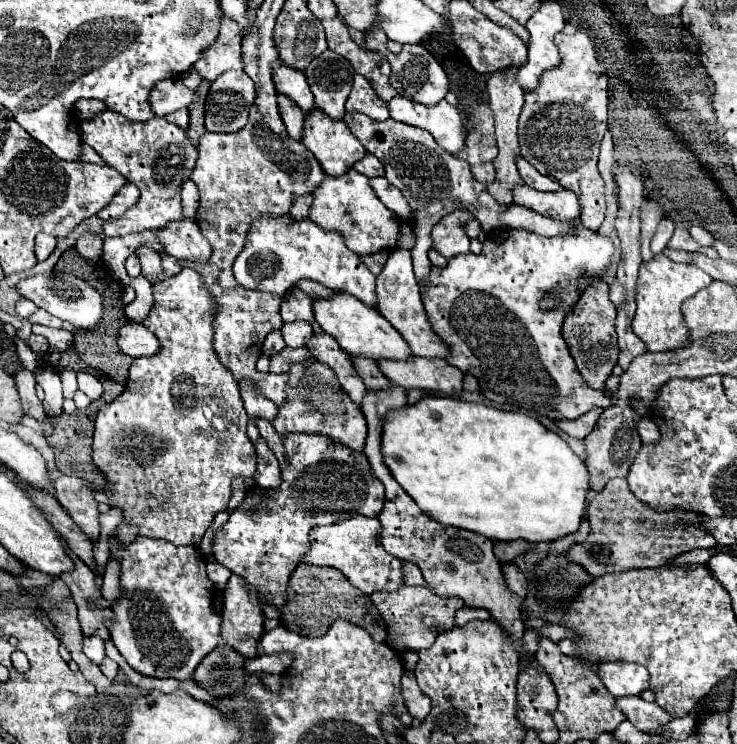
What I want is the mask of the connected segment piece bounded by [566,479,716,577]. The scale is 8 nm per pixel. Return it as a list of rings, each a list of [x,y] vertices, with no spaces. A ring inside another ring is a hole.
[[[612,479],[600,491],[588,507],[592,533],[584,543],[568,549],[568,561],[582,565],[592,577],[604,573],[622,573],[630,569],[660,567],[674,559],[676,555],[692,549],[710,549],[716,545],[712,535],[700,529],[698,513],[692,511],[652,511],[648,505],[640,503],[628,489],[626,479]]]

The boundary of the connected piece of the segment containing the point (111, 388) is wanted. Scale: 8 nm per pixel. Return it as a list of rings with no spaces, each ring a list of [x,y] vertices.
[[[108,377],[102,379],[102,385],[104,385],[108,391],[104,391],[104,395],[102,395],[100,399],[92,401],[86,411],[76,411],[74,415],[62,413],[62,415],[58,415],[58,417],[46,417],[46,419],[42,421],[42,423],[46,423],[46,421],[52,423],[52,433],[46,435],[46,439],[48,439],[48,445],[54,449],[56,467],[58,467],[64,475],[76,475],[76,477],[84,479],[84,483],[88,483],[88,485],[90,485],[92,489],[96,489],[96,491],[106,491],[106,479],[104,479],[104,475],[96,469],[96,465],[92,463],[94,419],[96,419],[98,411],[100,411],[106,403],[114,401],[114,399],[124,391],[124,387],[122,387],[120,383],[116,383],[116,381],[108,379]]]

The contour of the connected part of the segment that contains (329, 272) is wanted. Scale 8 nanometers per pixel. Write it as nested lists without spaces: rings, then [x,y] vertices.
[[[262,217],[250,225],[248,241],[240,253],[240,273],[234,273],[246,289],[266,291],[284,297],[302,277],[322,283],[328,289],[348,291],[362,303],[376,307],[376,277],[368,267],[344,245],[344,237],[336,231],[324,231],[310,219],[294,221],[292,217]]]

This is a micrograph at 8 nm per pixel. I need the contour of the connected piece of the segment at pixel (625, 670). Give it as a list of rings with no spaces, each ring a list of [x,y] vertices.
[[[624,661],[598,663],[598,677],[614,697],[640,695],[640,691],[648,689],[650,679],[648,671],[642,665]]]

